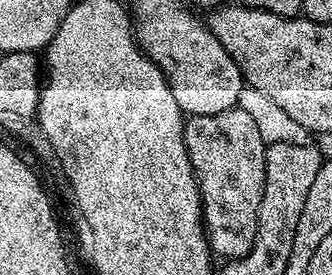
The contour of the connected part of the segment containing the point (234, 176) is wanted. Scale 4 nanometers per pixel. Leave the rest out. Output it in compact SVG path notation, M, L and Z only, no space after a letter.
M239 106L212 115L190 116L183 125L183 140L195 170L195 180L199 183L207 244L213 249L219 250L220 247L231 259L240 259L249 253L249 249L253 249L253 241L257 241L257 213L261 209L265 189L265 152L268 144L263 142L256 122Z

